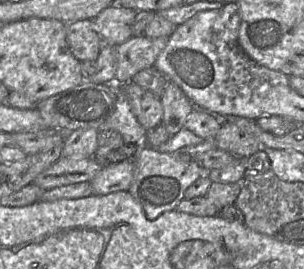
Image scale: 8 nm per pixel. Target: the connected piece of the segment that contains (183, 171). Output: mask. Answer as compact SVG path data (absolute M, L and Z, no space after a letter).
M142 146L132 161L135 169L128 192L141 204L149 220L156 219L164 212L175 210L184 199L186 189L200 176L211 171L205 170L187 154L164 153L148 146Z

